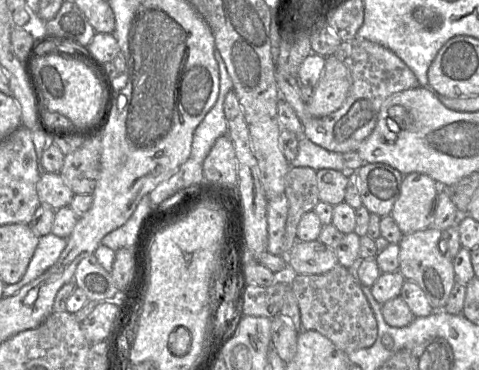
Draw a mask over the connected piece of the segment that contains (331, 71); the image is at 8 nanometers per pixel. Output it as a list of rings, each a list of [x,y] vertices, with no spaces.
[[[335,55],[325,57],[325,67],[321,73],[317,86],[314,88],[313,97],[311,101],[307,103],[307,112],[317,118],[335,112],[344,103],[351,85],[351,74],[345,64],[337,59]]]

